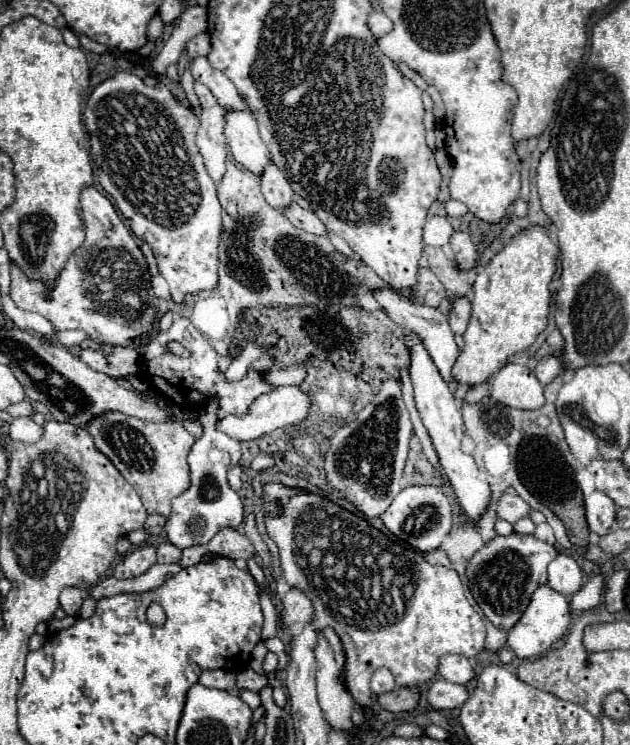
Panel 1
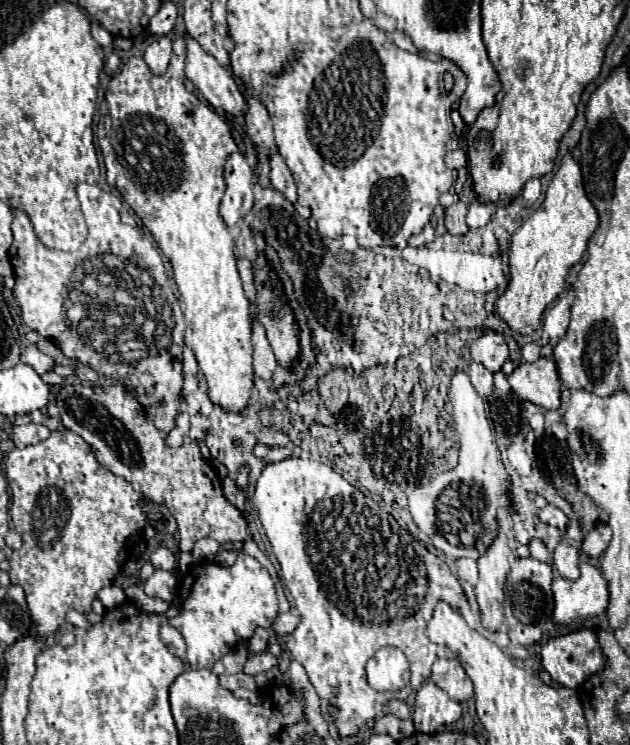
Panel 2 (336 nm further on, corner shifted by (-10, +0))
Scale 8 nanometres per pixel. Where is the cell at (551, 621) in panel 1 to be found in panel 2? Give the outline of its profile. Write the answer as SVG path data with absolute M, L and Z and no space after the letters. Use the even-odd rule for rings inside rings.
M582 559L580 577L576 581L554 579L554 619L556 623L582 621L600 615L608 607L608 583L602 571Z

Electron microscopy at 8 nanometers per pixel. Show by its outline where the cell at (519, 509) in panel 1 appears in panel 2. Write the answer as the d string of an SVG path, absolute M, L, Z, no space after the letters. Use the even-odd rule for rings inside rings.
M548 505L548 507L542 509L538 515L540 515L540 521L544 521L544 523L548 523L548 525L554 525L554 527L558 527L560 531L566 531L566 527L568 527L568 517L566 517L558 507L554 507L554 505Z

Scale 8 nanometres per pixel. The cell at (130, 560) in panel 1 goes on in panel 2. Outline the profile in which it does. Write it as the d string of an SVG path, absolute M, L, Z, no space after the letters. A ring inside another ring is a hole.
M154 571L154 575L144 583L144 593L150 597L158 597L162 601L174 601L178 595L178 581L170 571Z

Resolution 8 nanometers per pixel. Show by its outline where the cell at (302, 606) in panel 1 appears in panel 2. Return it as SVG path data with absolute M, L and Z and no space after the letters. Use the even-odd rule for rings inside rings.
M284 613L284 615L278 615L272 623L272 631L276 633L276 637L284 637L284 635L290 635L296 625L300 623L300 617L294 615L294 613Z

